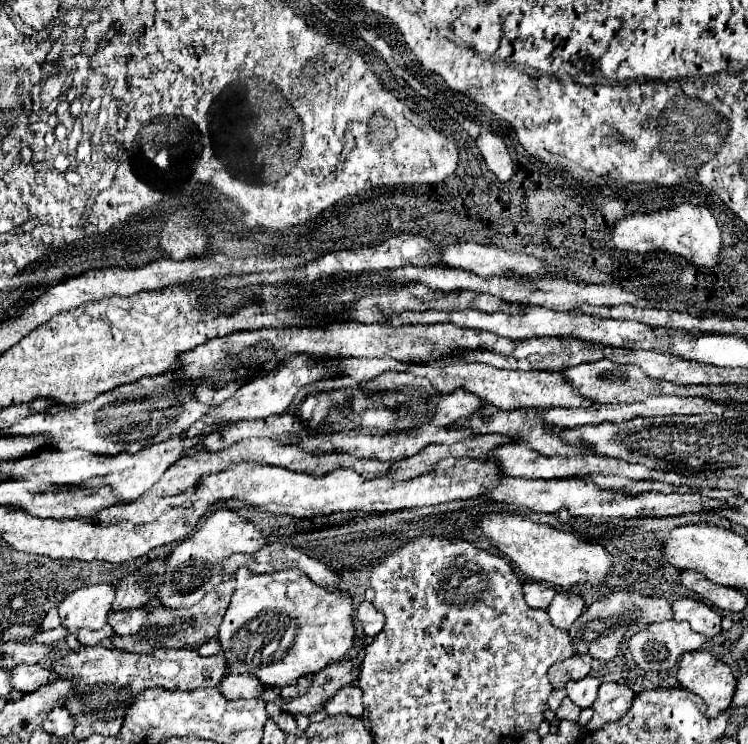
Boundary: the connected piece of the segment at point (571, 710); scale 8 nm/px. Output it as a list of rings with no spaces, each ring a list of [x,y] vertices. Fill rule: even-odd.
[[[569,697],[563,699],[559,711],[557,711],[557,719],[569,719],[569,721],[577,721],[581,713],[581,707],[577,707]]]

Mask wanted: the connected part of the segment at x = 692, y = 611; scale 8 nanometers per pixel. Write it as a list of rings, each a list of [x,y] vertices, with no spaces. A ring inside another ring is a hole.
[[[679,599],[673,603],[673,619],[675,621],[687,621],[691,623],[691,629],[695,633],[701,633],[705,637],[715,637],[721,633],[721,615],[717,609],[709,607],[707,603],[699,599]]]

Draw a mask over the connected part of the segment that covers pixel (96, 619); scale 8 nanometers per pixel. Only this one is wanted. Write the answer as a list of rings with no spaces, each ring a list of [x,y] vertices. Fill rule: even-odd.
[[[97,583],[69,593],[59,603],[61,625],[69,629],[67,645],[71,651],[79,647],[75,637],[77,629],[83,629],[83,627],[101,629],[105,625],[113,599],[115,599],[115,587],[109,583]]]

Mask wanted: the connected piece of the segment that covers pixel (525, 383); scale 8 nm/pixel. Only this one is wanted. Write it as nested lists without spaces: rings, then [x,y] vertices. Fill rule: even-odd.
[[[459,359],[459,361],[439,361],[437,365],[417,363],[415,367],[409,369],[409,373],[427,377],[433,383],[433,387],[441,393],[453,393],[459,387],[471,389],[475,395],[487,399],[493,407],[501,411],[515,411],[521,407],[547,409],[547,407],[591,407],[593,405],[591,399],[577,395],[563,375],[553,371],[505,371],[505,369],[489,367],[485,363],[465,363]]]

